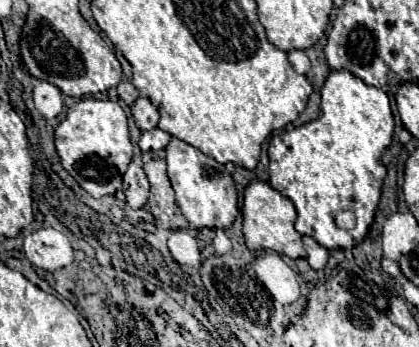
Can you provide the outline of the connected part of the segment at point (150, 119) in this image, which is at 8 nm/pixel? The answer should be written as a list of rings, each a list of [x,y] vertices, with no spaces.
[[[143,96],[135,100],[135,104],[131,106],[131,114],[133,114],[139,130],[153,130],[159,122],[157,108],[151,104],[149,98],[143,98]]]

